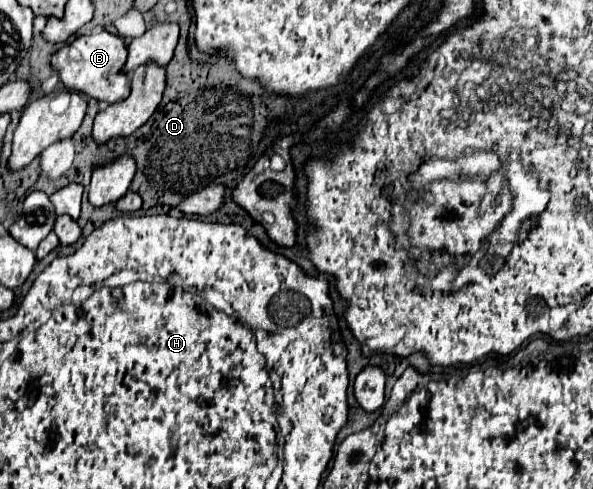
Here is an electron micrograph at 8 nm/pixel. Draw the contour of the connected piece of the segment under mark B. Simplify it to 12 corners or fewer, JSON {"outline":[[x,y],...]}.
{"outline":[[77,36],[53,52],[67,90],[115,104],[129,96],[123,38]]}

